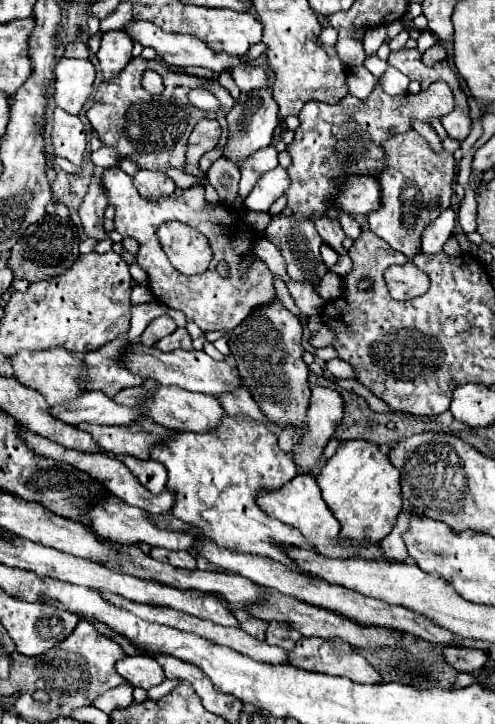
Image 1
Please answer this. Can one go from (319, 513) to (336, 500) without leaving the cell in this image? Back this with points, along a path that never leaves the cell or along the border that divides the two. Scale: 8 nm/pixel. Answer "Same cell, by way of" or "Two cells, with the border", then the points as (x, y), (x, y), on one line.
Two cells, with the border (316, 480), (318, 487), (321, 489), (322, 499), (330, 508), (332, 515), (336, 517), (338, 523), (340, 523), (340, 537), (349, 541)

